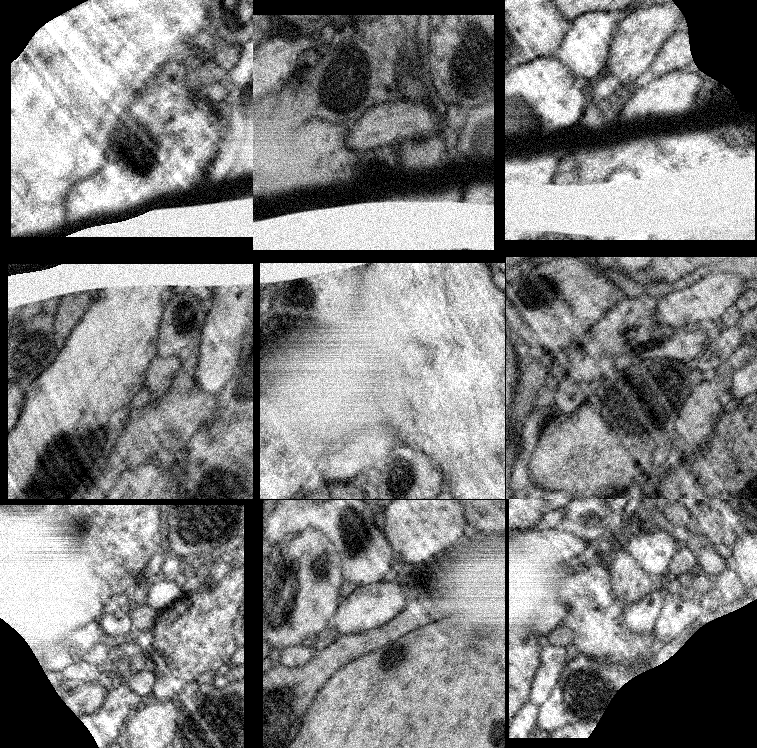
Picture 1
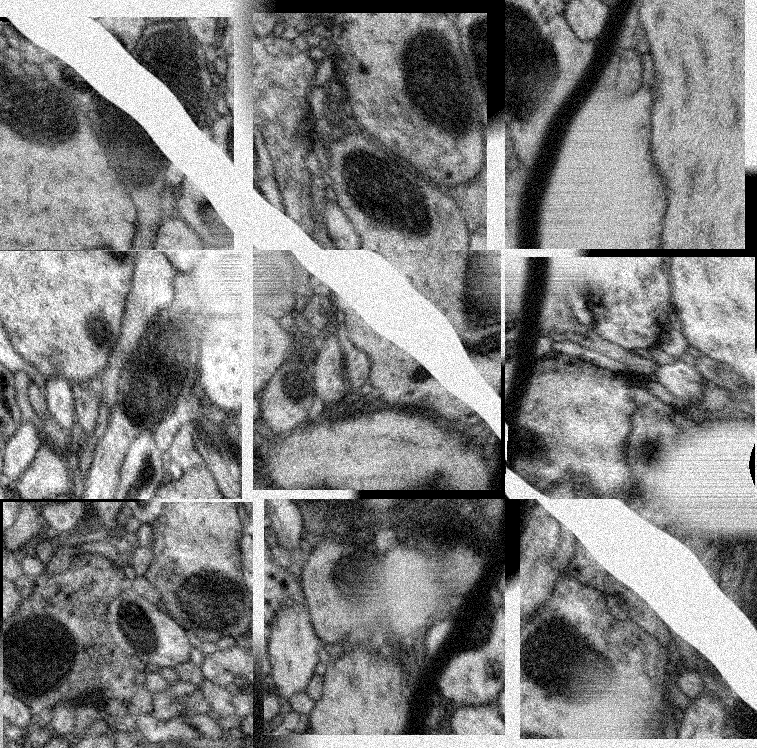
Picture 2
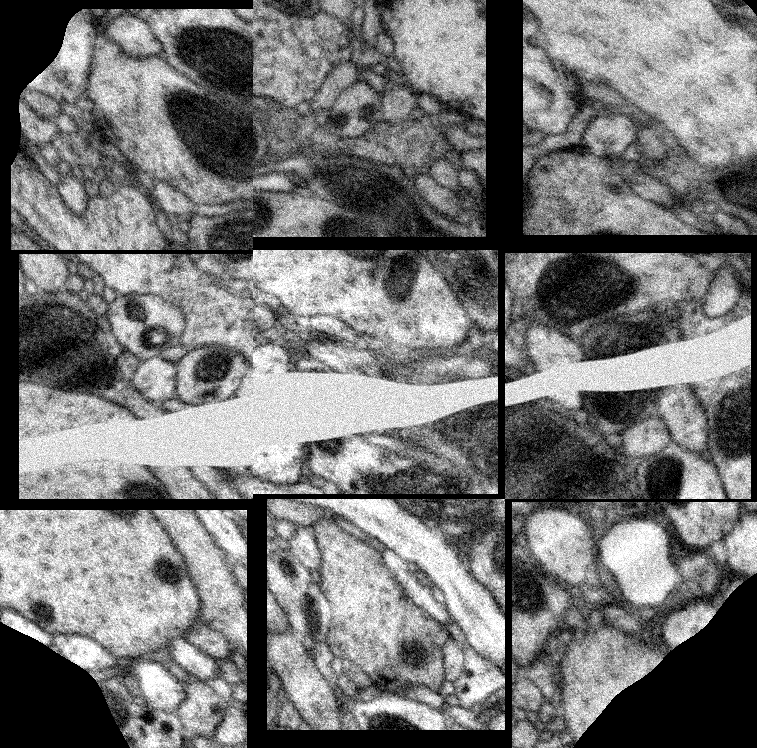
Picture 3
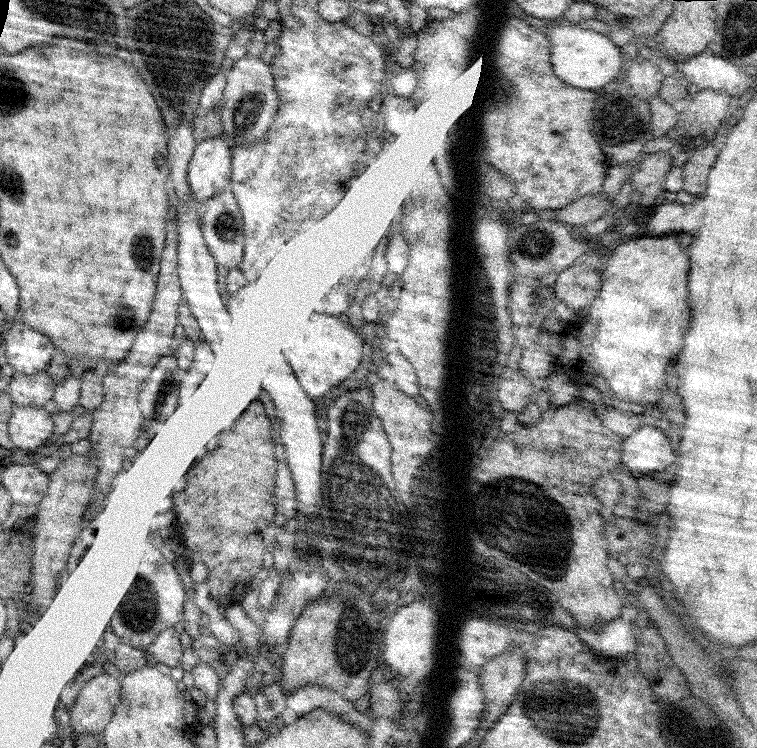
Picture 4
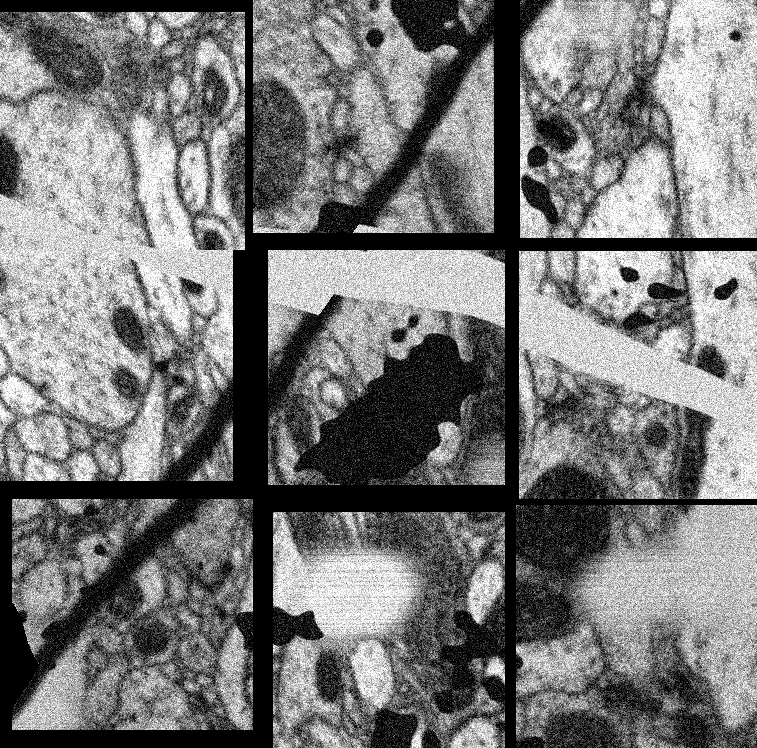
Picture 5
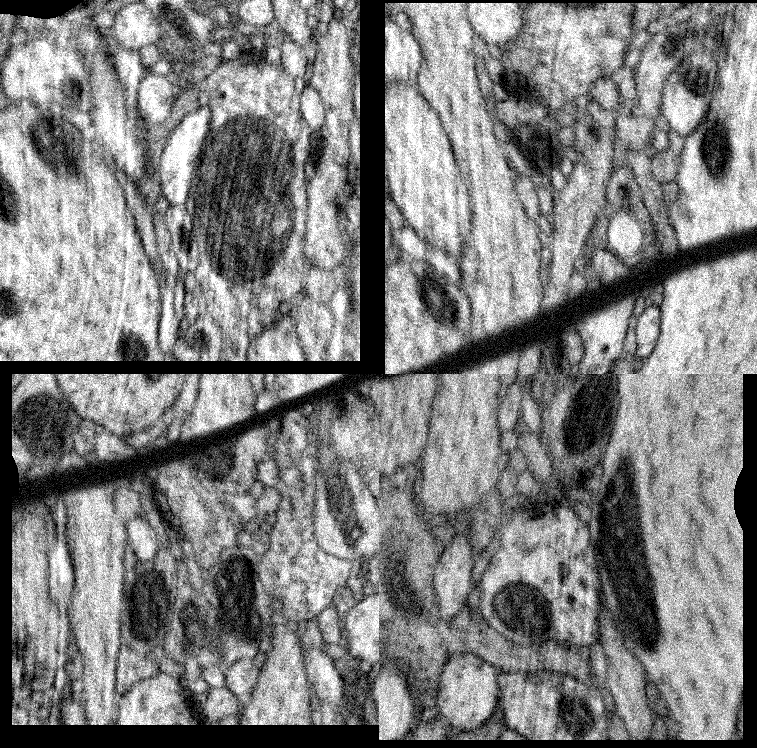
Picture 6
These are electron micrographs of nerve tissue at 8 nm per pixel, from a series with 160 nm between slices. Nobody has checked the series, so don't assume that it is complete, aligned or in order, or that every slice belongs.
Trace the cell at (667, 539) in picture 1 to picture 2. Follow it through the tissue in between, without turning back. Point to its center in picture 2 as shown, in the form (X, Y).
(61, 518)

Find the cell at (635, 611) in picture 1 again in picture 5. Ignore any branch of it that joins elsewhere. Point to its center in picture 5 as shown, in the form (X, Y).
(20, 397)

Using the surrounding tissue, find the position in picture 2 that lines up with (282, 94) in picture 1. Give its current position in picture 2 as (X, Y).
(667, 400)

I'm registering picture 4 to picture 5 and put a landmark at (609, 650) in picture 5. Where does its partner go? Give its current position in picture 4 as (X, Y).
(588, 643)

